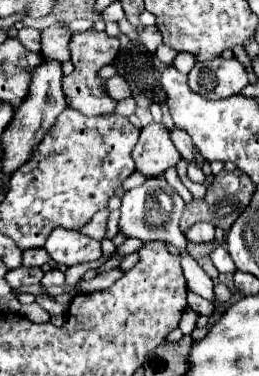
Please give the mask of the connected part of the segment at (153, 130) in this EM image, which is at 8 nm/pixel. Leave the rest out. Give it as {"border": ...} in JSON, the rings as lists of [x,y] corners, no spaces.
{"border":[[[148,124],[142,128],[138,144],[132,150],[132,158],[136,162],[136,170],[146,178],[160,176],[182,160],[168,128],[160,124]]]}

